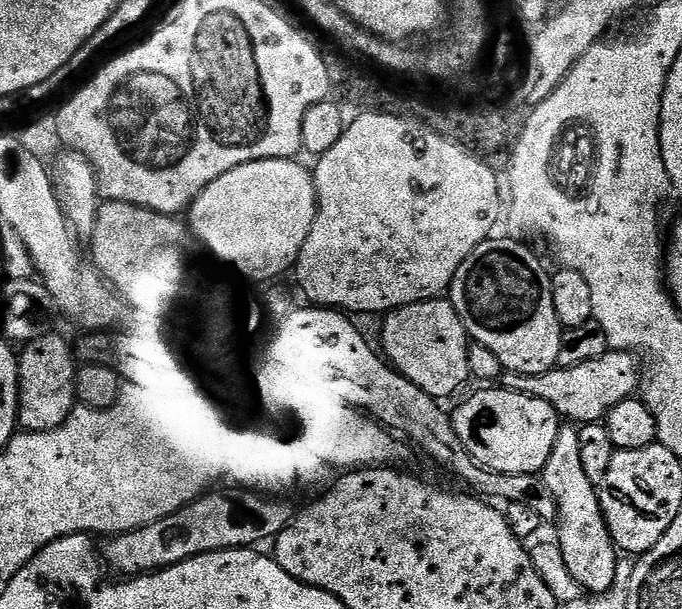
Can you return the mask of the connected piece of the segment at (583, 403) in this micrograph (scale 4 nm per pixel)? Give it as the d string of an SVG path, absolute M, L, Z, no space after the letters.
M609 350L602 358L594 358L594 362L582 362L582 366L573 368L557 366L537 376L520 376L516 372L505 371L502 384L512 392L550 402L550 406L554 406L556 413L565 421L583 426L603 421L609 410L618 406L618 402L637 395L642 384L642 364L636 360L639 359L631 352Z

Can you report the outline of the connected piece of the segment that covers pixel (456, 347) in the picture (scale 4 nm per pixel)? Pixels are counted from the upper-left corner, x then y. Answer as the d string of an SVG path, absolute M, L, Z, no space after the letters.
M447 299L424 300L420 304L408 304L383 317L383 355L389 364L414 382L428 396L443 398L452 396L467 380L470 337L455 306Z

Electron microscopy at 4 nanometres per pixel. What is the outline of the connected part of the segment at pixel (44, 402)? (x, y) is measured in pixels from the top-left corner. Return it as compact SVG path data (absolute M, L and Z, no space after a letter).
M45 334L29 340L18 352L18 378L16 393L16 419L25 432L49 432L66 422L66 418L77 407L76 373L77 361L60 336Z

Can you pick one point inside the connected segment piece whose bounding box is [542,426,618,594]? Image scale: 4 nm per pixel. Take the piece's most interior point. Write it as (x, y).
(591, 556)

